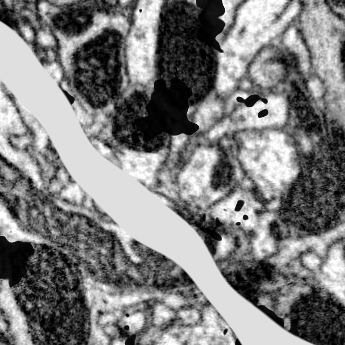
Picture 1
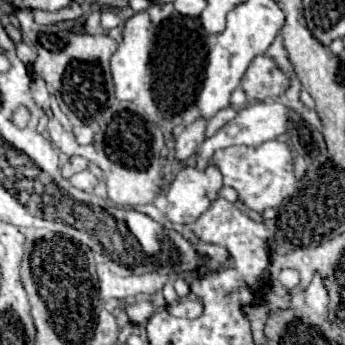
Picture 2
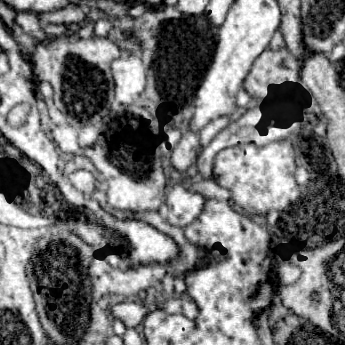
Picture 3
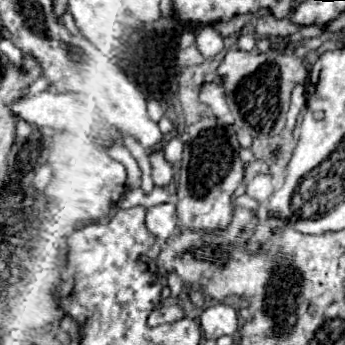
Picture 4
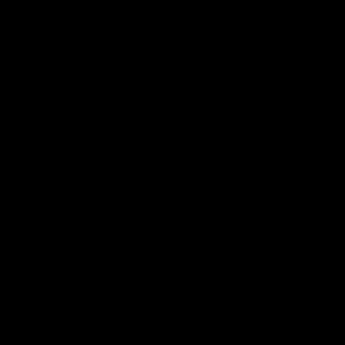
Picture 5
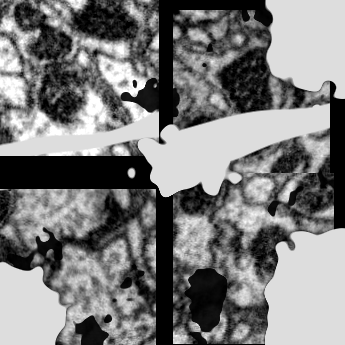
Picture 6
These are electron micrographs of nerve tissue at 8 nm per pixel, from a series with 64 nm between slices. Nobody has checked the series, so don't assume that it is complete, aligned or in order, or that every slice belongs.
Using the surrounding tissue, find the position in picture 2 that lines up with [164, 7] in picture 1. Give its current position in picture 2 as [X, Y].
[152, 20]

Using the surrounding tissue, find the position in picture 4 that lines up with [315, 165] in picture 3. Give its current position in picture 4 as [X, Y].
[33, 156]

